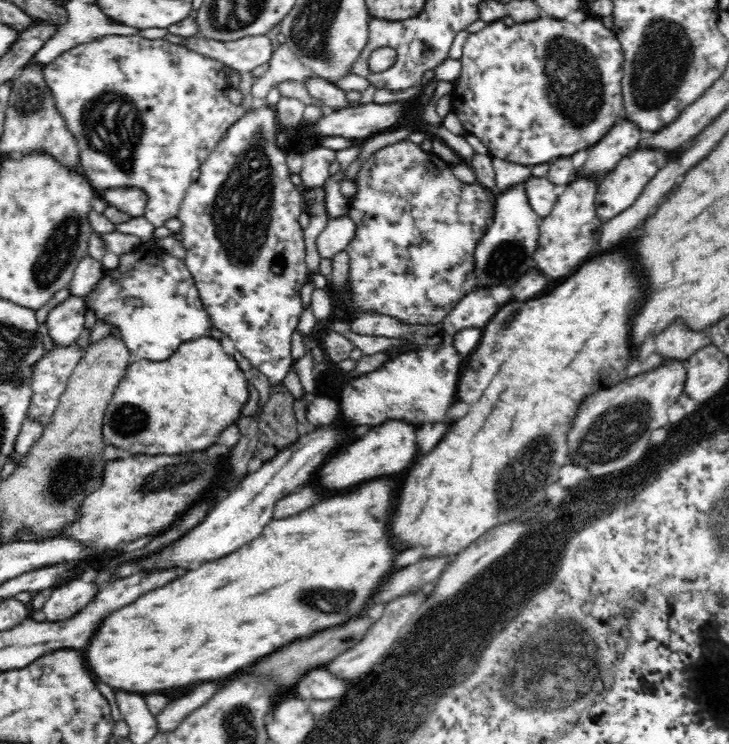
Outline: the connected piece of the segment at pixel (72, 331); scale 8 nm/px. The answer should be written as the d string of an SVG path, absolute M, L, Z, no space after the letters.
M70 295L56 305L47 315L45 324L54 345L64 346L75 343L85 329L84 297Z

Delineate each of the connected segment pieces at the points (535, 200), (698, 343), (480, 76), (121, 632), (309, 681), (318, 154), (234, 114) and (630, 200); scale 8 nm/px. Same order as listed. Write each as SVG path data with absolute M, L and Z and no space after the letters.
M530 176L524 180L527 184L527 196L530 207L538 216L544 218L552 212L554 204L564 192L564 187L554 184L547 177Z
M676 320L666 330L656 336L655 352L666 359L686 361L703 346L710 344L712 339L704 331L688 330L684 322Z
M588 15L588 18L579 24L572 24L564 21L564 18L550 16L510 25L498 20L487 23L486 27L477 33L470 33L462 50L461 74L454 82L455 88L450 94L451 112L460 118L466 132L478 137L488 147L493 157L526 166L534 166L543 162L550 163L551 160L560 157L571 157L578 150L584 150L584 148L595 145L599 140L602 140L603 136L608 134L609 129L626 118L621 93L624 52L615 32L606 28L600 18Z
M382 478L382 480L364 482L352 492L348 490L348 492L342 491L332 494L330 495L332 498L326 498L322 502L318 501L318 504L314 504L314 506L310 506L310 508L302 510L298 514L289 516L286 520L273 518L263 528L261 536L258 536L244 547L238 548L236 552L232 552L232 554L223 556L218 560L192 567L180 577L177 577L176 580L172 580L170 584L164 584L162 588L140 596L140 600L136 600L134 604L128 604L122 610L110 614L110 618L104 620L104 624L94 634L94 638L88 640L90 646L86 646L83 652L86 652L84 658L88 658L88 664L92 668L91 673L96 674L102 682L106 682L114 690L128 690L141 694L154 693L154 690L180 688L180 686L182 688L184 686L194 686L198 682L226 678L232 672L236 672L236 670L240 670L240 668L244 668L248 664L254 664L260 658L272 654L272 650L280 650L282 646L290 644L292 640L302 640L302 638L314 636L316 632L320 632L324 628L332 628L332 626L344 624L344 622L348 622L352 618L372 613L373 607L368 606L370 598L378 592L378 588L386 580L386 576L398 569L398 567L394 568L394 561L396 560L396 554L401 550L394 550L392 542L384 540L384 538L388 538L388 524L390 524L390 518L392 518L392 514L388 514L388 510L394 512L394 508L396 508L396 492L398 492L398 484L392 482L392 480Z
M325 667L312 668L297 683L293 695L305 700L328 700L340 698L348 690L346 682L340 680Z
M317 146L303 152L303 167L299 172L303 190L323 187L325 182L331 177L330 164L337 160L337 151L327 147Z
M141 35L102 36L92 42L79 44L58 56L53 62L44 66L43 76L46 85L54 98L56 110L64 118L68 131L76 137L80 153L80 172L88 179L89 184L97 191L104 192L114 188L140 188L149 197L146 203L145 217L158 228L170 218L176 218L180 210L180 204L184 201L188 188L193 183L192 172L198 170L200 165L208 158L220 138L243 116L244 111L238 105L234 105L228 98L233 86L229 83L229 68L222 62L203 56L194 50L170 43L164 39L146 39Z
M650 147L638 148L628 156L621 158L611 171L598 179L599 187L595 202L598 219L605 223L630 208L641 196L641 192L644 192L646 184L656 176L657 170L660 170L660 167L664 166L665 163L664 151L650 149Z

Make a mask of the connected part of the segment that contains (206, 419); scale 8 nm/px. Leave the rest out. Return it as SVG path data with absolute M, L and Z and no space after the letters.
M210 336L188 339L166 360L132 359L104 412L103 436L122 454L174 456L198 452L217 444L220 433L227 426L238 423L246 402L248 379L238 361L224 351L220 340Z

